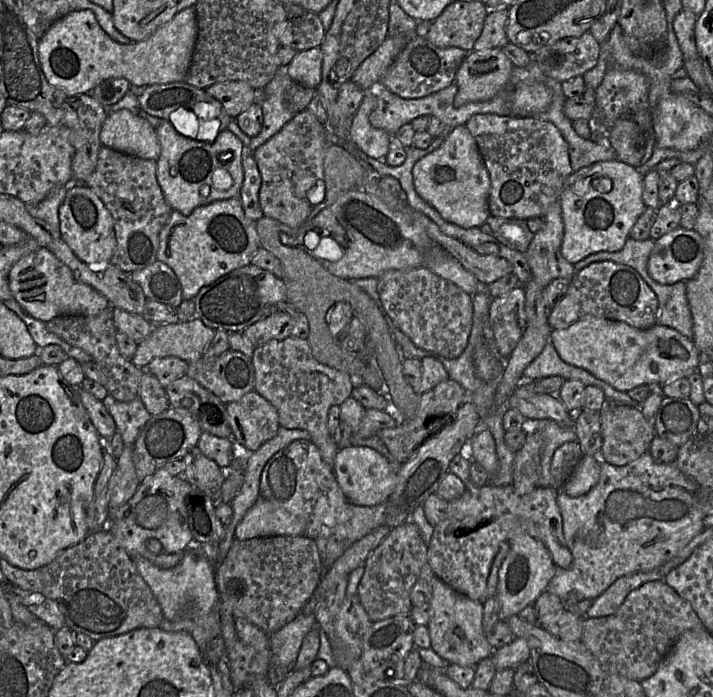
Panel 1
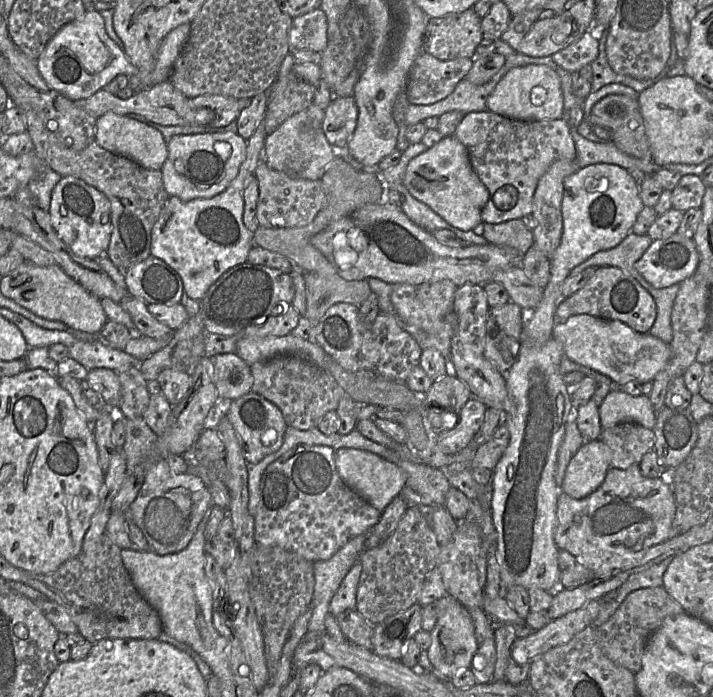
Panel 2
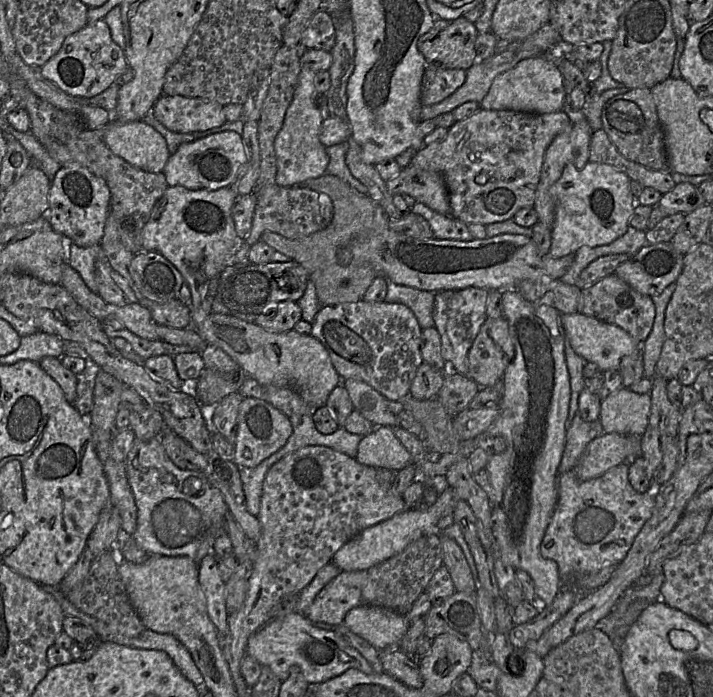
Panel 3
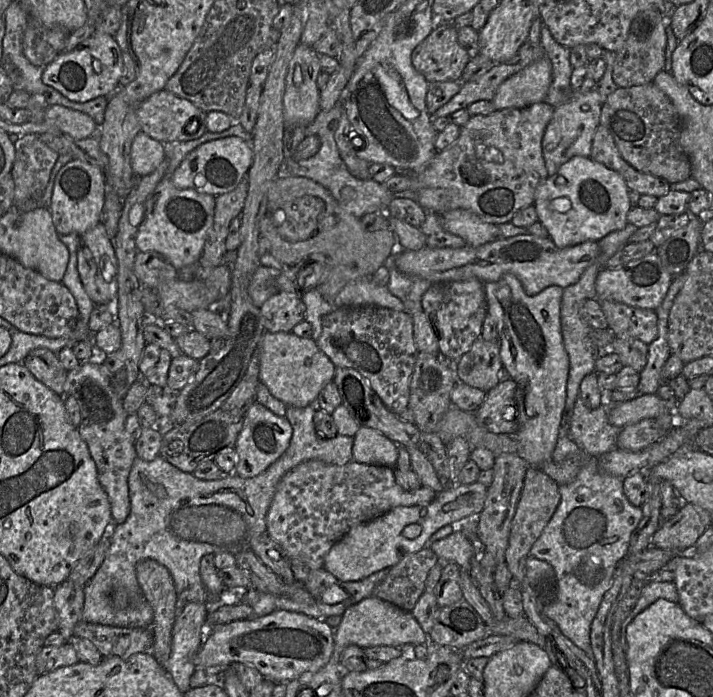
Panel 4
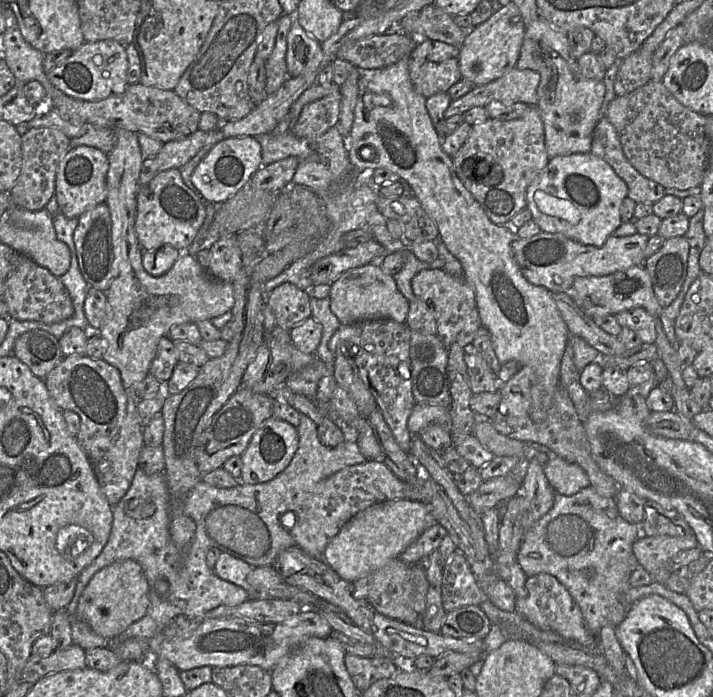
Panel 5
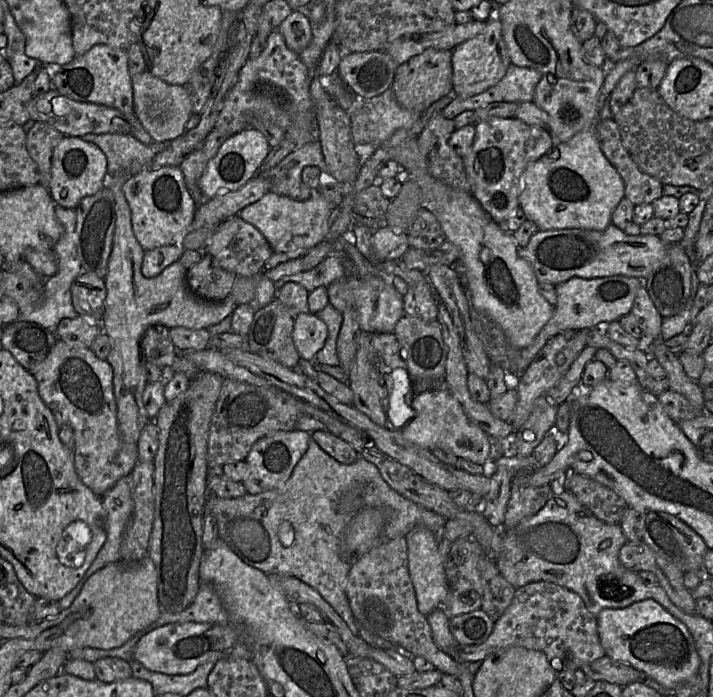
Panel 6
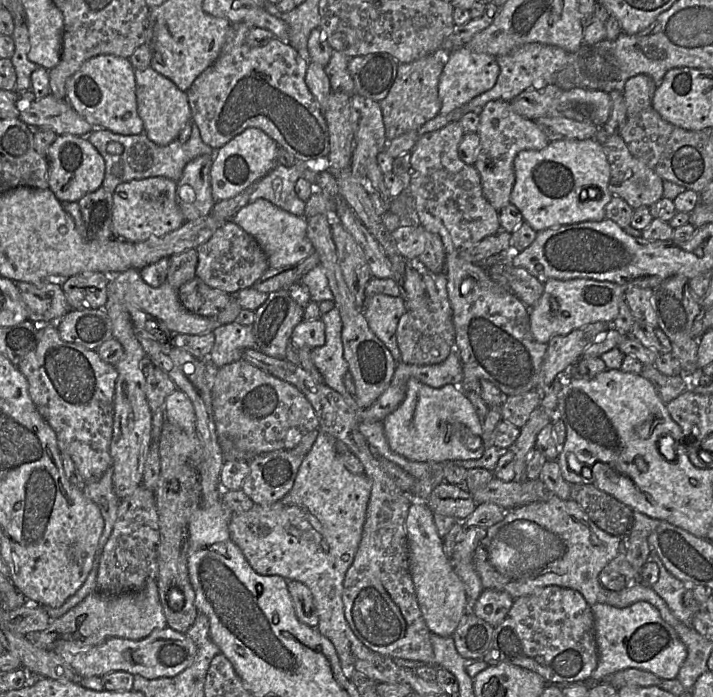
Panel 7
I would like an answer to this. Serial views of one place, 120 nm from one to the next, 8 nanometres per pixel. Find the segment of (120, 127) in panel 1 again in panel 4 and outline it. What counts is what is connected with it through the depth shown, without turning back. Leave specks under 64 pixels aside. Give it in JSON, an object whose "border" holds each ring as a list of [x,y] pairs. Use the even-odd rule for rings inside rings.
{"border":[[[140,131],[133,140],[130,160],[135,175],[154,172],[166,157],[164,144]]]}

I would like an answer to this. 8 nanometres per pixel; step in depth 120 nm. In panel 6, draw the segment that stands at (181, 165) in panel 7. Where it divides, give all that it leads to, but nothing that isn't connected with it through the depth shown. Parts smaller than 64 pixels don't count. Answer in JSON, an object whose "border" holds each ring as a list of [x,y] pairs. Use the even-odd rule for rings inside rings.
{"border":[[[86,134],[84,141],[95,144],[107,158],[107,176],[137,175],[150,170],[152,160],[167,143],[145,145],[130,134]]]}

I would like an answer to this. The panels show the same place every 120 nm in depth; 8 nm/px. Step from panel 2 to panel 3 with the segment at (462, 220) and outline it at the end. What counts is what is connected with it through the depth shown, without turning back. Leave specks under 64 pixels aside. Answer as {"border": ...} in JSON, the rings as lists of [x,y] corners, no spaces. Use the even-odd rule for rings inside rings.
{"border":[[[408,165],[386,182],[391,195],[408,194],[439,214],[450,216],[448,190],[443,176]]]}

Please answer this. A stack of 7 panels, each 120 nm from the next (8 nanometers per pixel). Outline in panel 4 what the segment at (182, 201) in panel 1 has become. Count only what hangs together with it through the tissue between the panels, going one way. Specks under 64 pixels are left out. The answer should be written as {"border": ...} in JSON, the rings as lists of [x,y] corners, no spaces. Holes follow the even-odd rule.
{"border":[[[228,136],[200,145],[185,157],[171,176],[166,177],[171,177],[174,185],[180,189],[193,189],[216,197],[234,190],[247,177],[253,160],[251,142],[238,136]]]}

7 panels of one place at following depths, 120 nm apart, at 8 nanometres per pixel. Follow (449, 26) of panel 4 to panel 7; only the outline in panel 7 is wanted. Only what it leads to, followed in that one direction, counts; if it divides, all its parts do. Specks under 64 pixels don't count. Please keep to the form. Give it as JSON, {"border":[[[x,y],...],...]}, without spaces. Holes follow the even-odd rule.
{"border":[[[438,52],[410,63],[399,63],[396,78],[387,96],[380,101],[385,134],[388,141],[418,130],[440,113],[438,85],[446,60]]]}

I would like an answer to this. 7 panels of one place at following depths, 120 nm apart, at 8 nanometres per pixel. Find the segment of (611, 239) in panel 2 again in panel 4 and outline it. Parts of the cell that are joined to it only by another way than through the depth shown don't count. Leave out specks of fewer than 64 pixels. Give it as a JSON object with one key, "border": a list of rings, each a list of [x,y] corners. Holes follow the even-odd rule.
{"border":[[[576,156],[536,189],[533,206],[553,243],[566,248],[587,241],[598,242],[609,233],[624,229],[631,210],[628,195],[629,187],[619,173],[590,157]]]}

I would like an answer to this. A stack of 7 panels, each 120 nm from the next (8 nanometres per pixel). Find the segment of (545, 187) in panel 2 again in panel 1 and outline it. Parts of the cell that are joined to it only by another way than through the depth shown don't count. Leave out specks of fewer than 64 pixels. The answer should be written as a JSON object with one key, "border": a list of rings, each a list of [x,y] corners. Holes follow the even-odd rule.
{"border":[[[560,201],[550,206],[543,220],[545,226],[534,234],[526,252],[526,259],[533,278],[545,289],[555,279],[572,280],[576,271],[574,265],[561,254],[564,224]]]}

